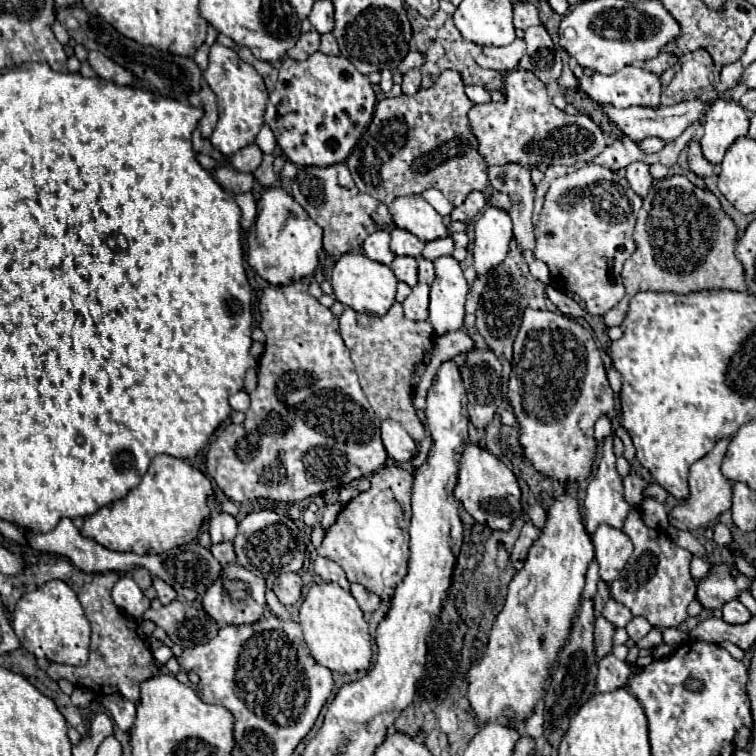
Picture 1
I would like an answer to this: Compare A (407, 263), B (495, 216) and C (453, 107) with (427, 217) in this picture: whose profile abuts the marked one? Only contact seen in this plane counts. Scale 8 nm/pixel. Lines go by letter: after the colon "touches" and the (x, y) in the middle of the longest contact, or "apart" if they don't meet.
A: apart
B: apart
C: touches (394, 200)

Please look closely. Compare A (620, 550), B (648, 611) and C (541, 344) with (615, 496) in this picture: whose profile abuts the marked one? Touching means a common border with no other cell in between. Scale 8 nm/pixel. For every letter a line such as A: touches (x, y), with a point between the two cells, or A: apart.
A: touches (606, 525)
B: touches (627, 514)
C: touches (593, 470)

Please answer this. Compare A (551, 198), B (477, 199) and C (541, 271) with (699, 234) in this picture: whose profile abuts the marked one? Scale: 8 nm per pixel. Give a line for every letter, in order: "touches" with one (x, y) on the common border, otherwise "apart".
A: touches (626, 260)
B: apart
C: apart

